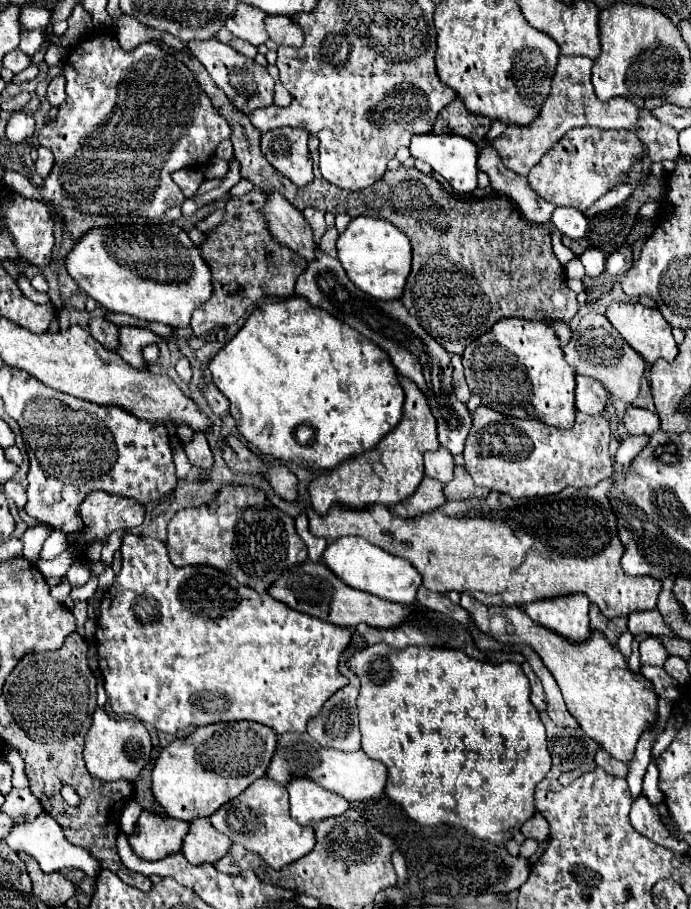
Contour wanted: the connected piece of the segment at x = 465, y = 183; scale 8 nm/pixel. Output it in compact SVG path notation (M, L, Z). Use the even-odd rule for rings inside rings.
M418 134L412 138L410 152L414 158L428 162L434 172L438 172L442 178L446 178L450 182L450 186L454 190L458 190L462 194L470 194L478 188L480 148L472 140L468 140L464 136L456 136L456 134Z

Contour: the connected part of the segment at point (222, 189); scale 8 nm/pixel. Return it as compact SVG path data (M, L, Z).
M234 158L234 160L230 162L230 172L228 172L222 180L216 180L216 178L204 180L204 182L200 184L196 196L184 200L184 204L182 204L182 216L188 218L188 216L192 216L194 212L198 212L200 208L222 200L222 198L230 192L230 188L232 188L234 184L238 184L238 182L240 182L240 170L238 170L236 158Z

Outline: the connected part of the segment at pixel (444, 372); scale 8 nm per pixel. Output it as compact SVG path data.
M326 252L318 254L318 258L312 260L308 268L302 272L302 276L296 282L296 294L308 298L312 306L324 308L326 312L346 322L360 334L368 336L380 348L384 348L390 354L392 364L398 368L398 372L410 378L428 398L430 410L438 424L440 444L448 448L454 456L464 450L464 442L472 428L472 412L454 394L454 384L452 384L454 368L450 364L450 354L416 322L416 318L404 308L400 300L384 302L364 294L346 276L342 264L336 258L328 256Z

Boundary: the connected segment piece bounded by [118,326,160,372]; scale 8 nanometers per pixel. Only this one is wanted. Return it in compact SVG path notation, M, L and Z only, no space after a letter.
M122 326L120 328L120 348L118 354L136 370L144 372L148 366L144 362L142 350L144 346L152 344L152 342L160 342L160 336L152 334L150 330L144 328L134 328L134 326Z

